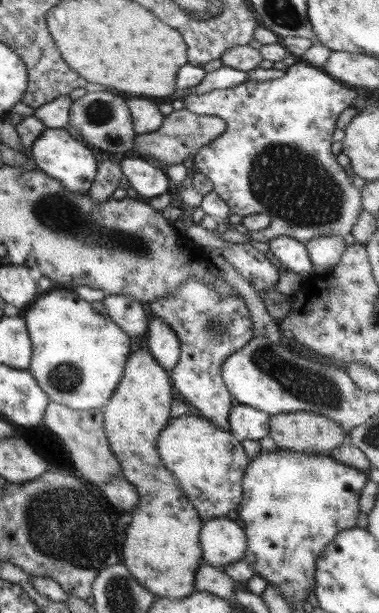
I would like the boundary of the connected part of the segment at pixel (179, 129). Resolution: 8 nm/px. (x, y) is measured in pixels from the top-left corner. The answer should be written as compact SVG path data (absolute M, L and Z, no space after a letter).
M185 108L173 110L165 115L162 125L155 131L145 134L133 135L130 154L134 156L151 156L166 167L182 163L187 156L191 157L195 151L204 144L211 142L224 131L225 121L216 116L193 114Z

